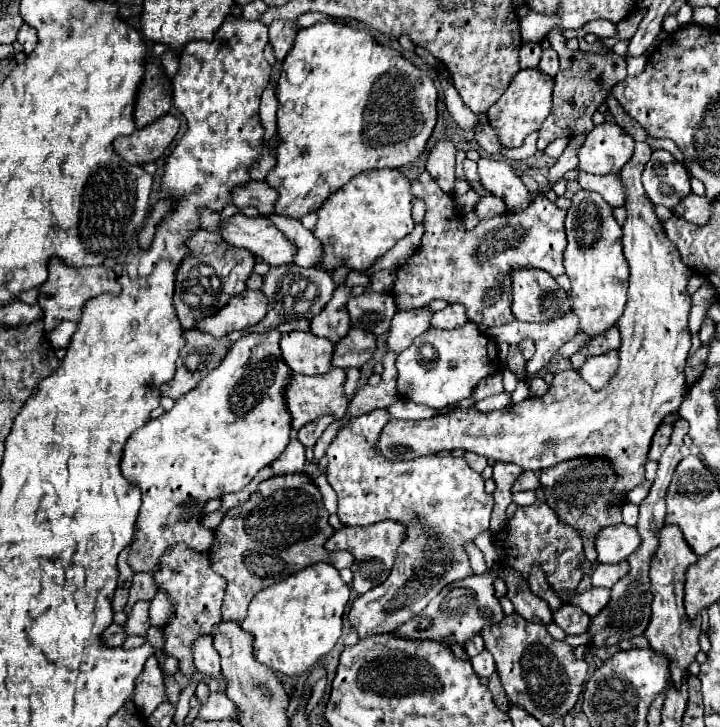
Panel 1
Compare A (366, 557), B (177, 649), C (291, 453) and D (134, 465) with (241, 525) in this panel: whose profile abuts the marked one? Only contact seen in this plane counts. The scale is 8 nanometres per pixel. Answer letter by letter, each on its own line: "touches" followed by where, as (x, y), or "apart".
A: touches (339, 550)
B: touches (224, 580)
C: touches (288, 473)
D: touches (213, 541)

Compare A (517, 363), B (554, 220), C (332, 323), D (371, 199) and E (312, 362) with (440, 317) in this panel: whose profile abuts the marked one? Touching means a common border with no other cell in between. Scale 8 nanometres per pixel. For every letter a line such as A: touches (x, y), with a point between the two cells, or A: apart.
A: apart
B: touches (461, 305)
C: apart
D: apart
E: apart

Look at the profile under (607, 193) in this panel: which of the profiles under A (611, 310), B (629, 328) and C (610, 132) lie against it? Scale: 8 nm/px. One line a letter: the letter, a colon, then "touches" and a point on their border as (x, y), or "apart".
A: touches (599, 195)
B: touches (622, 188)
C: touches (598, 174)

